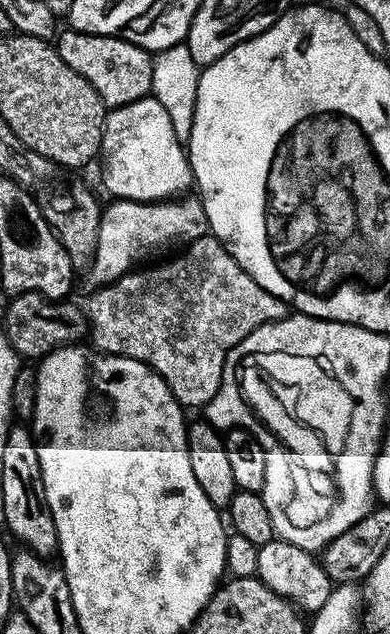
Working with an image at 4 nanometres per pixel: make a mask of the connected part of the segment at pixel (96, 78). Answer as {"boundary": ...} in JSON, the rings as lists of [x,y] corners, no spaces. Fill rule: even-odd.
{"boundary":[[[66,28],[56,38],[58,55],[100,96],[100,100],[107,108],[132,104],[132,100],[140,100],[150,94],[152,84],[152,54],[151,51],[140,48],[123,38],[116,38],[113,34],[86,34],[82,30]]]}

